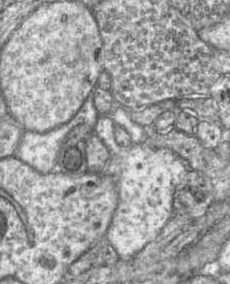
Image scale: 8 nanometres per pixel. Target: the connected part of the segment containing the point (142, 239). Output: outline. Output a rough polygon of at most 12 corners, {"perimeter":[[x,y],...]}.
{"perimeter":[[114,121],[94,133],[123,160],[105,239],[129,260],[174,215],[190,168],[169,148],[121,147]]}

